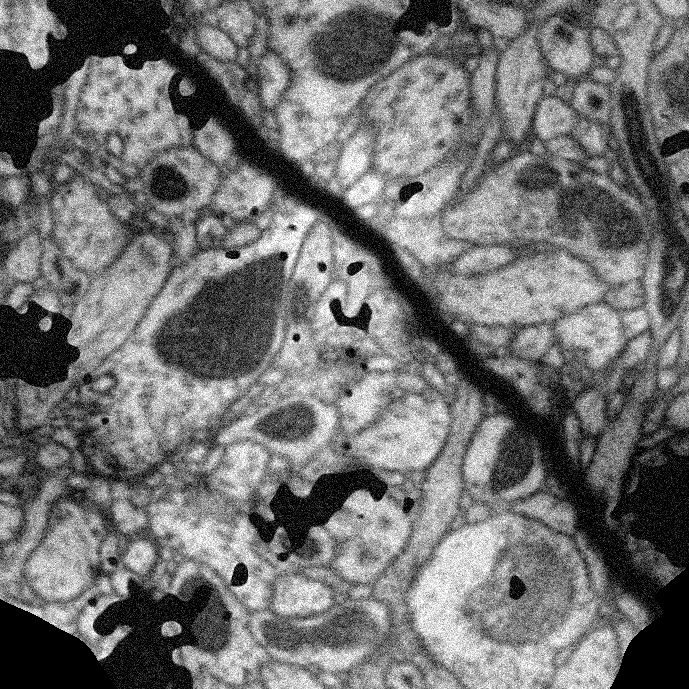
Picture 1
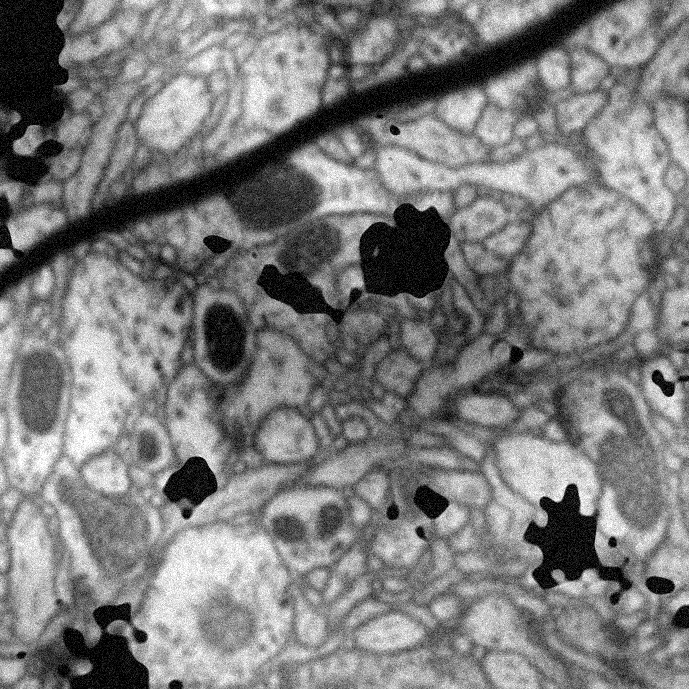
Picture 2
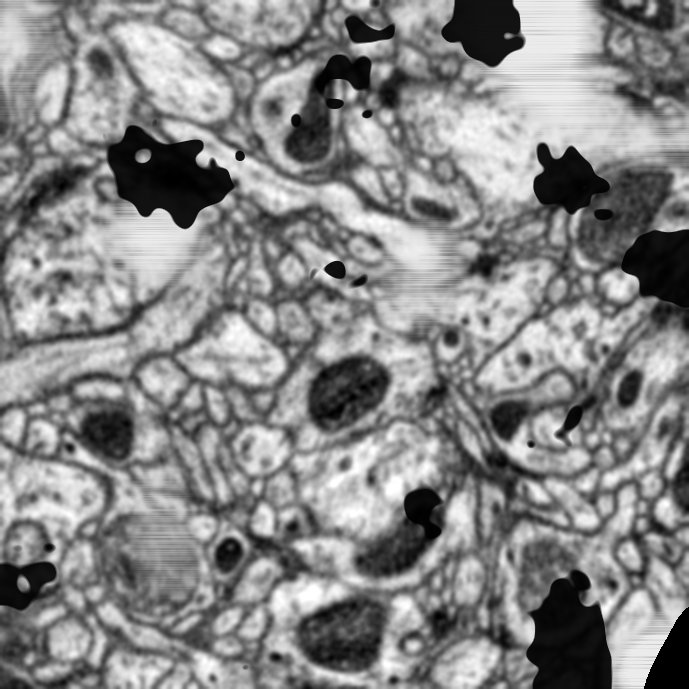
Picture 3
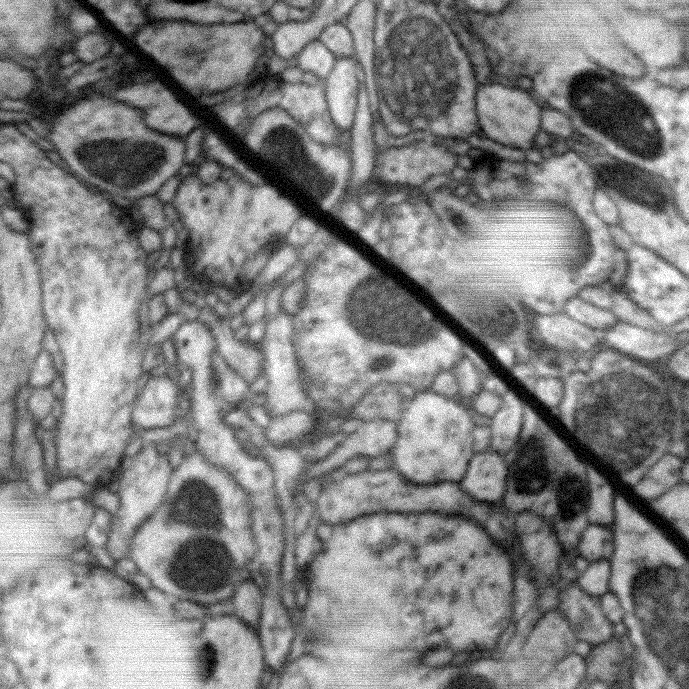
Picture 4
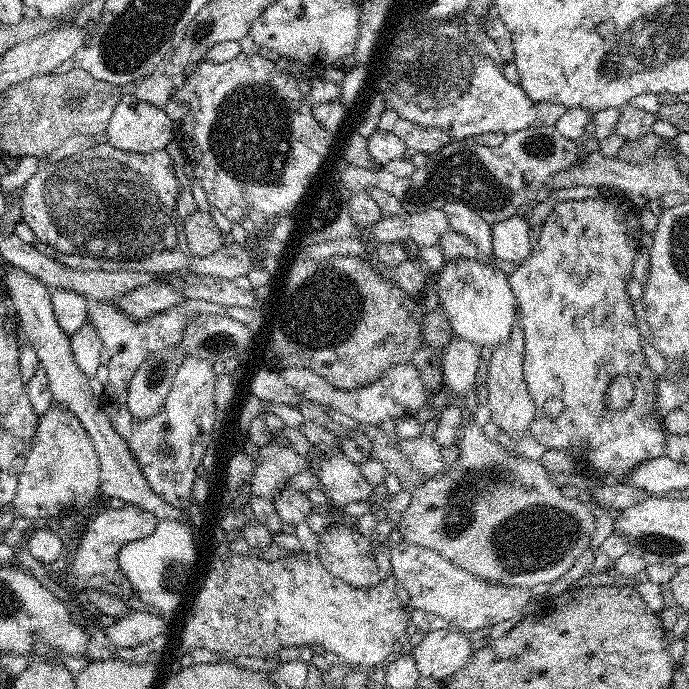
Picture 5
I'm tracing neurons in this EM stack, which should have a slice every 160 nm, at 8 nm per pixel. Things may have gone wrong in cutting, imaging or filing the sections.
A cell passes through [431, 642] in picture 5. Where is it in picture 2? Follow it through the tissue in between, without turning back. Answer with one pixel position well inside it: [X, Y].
[388, 633]

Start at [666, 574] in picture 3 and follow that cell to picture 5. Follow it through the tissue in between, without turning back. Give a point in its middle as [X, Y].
[121, 476]

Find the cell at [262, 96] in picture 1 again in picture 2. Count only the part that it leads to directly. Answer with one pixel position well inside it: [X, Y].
[571, 116]

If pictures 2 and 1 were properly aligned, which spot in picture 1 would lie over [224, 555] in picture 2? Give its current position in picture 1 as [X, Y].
[472, 552]

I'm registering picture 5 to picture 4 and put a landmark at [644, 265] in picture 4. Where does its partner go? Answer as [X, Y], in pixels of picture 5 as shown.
[284, 27]

